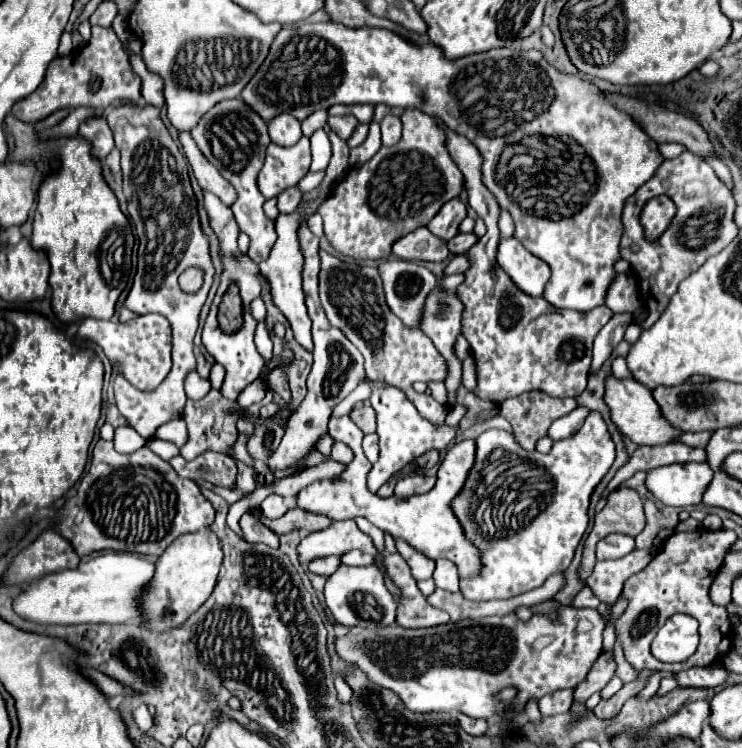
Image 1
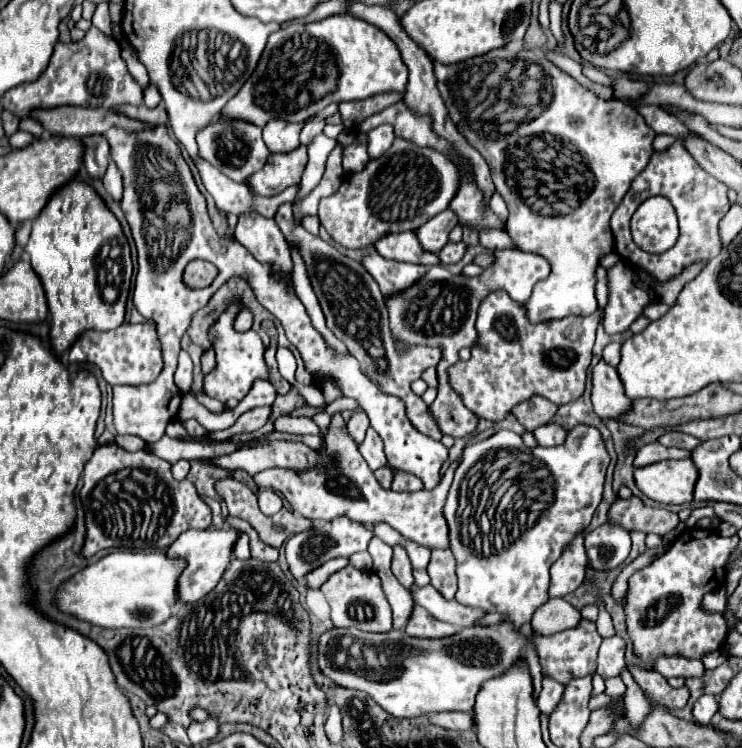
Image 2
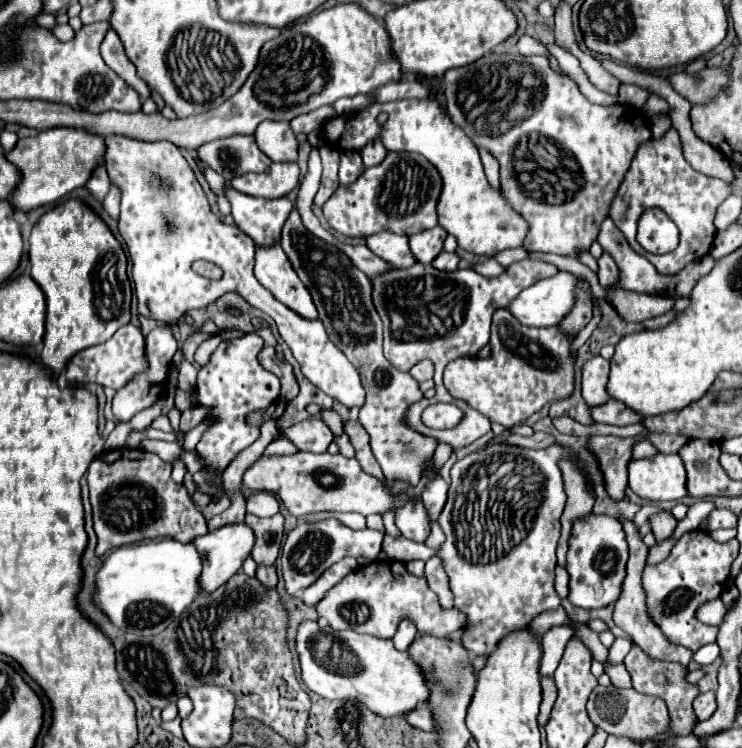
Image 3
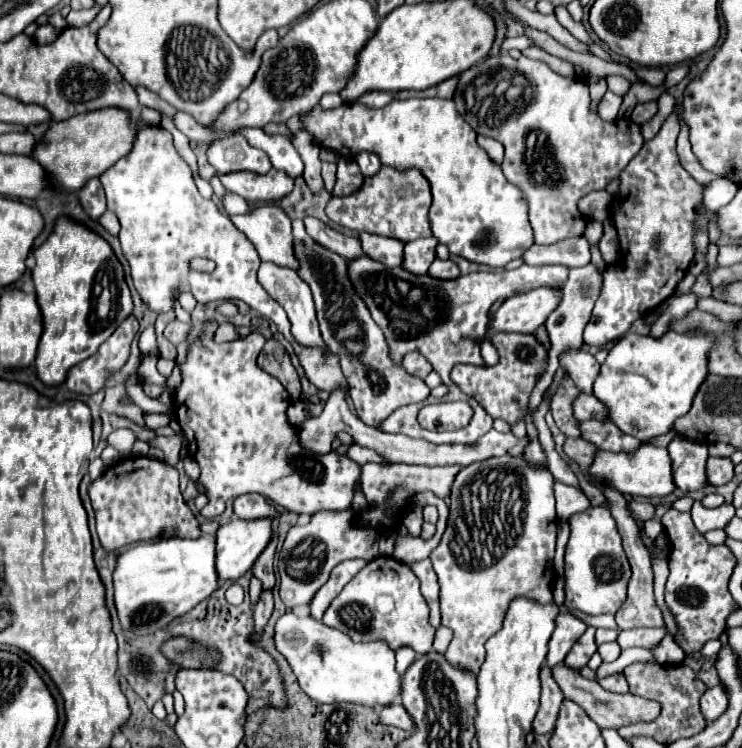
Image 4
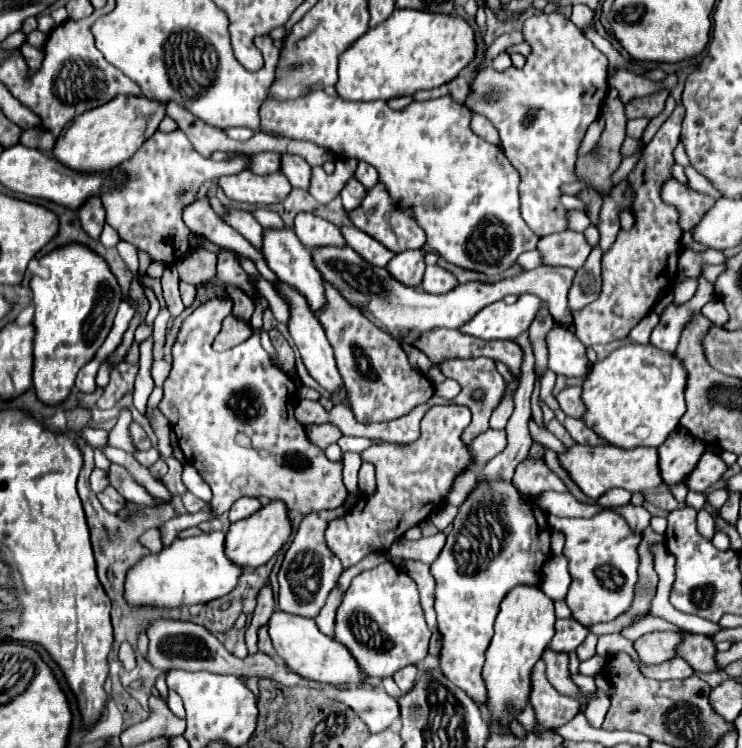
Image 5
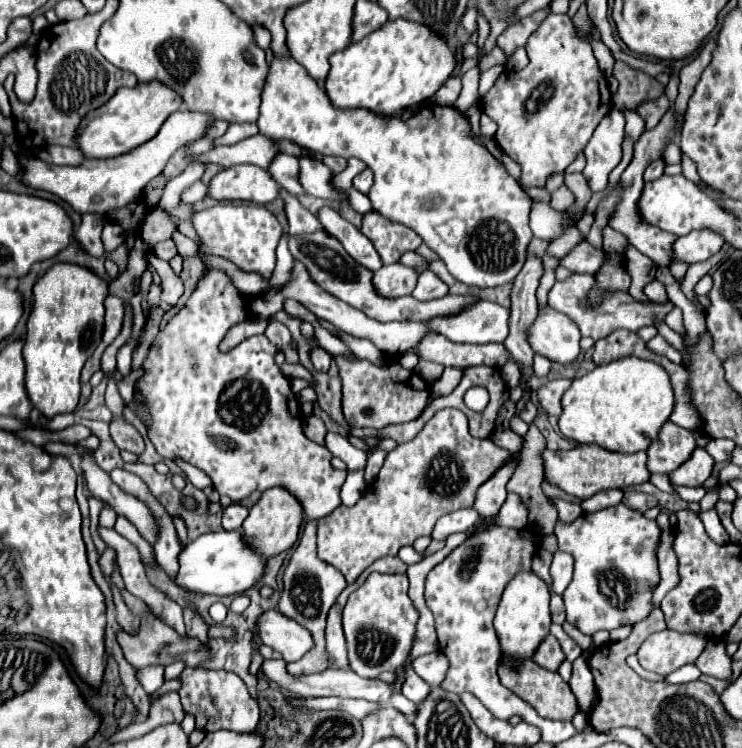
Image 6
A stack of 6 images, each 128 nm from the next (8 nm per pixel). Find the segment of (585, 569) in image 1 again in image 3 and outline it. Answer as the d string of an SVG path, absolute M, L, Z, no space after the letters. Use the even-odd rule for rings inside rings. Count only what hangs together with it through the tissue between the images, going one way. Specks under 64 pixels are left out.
M662 512L662 514L652 516L652 532L656 536L656 544L668 540L674 534L676 524L678 522L676 522L676 518L670 512Z

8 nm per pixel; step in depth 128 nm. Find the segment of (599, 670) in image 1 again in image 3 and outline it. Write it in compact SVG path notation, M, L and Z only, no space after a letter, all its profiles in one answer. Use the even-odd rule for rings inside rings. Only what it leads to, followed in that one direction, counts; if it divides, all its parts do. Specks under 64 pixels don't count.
M616 638L614 644L612 644L612 648L610 648L610 654L608 654L610 664L620 664L624 660L626 652L630 650L630 646L632 646L630 638Z

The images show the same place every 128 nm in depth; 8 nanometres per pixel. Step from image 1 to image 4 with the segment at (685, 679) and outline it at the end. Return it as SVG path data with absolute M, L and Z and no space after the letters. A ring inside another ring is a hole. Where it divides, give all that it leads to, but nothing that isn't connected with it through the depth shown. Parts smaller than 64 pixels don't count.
M566 438L564 442L564 454L574 462L578 462L584 474L586 474L586 468L592 464L592 456L596 454L596 450L598 448L594 444L580 438ZM600 488L608 502L610 502L610 512L618 524L618 532L622 534L622 540L624 540L624 550L626 550L626 556L630 560L630 566L632 566L632 578L630 578L630 584L628 584L628 598L624 602L624 606L616 612L616 624L620 626L620 630L626 630L626 628L636 628L636 626L664 626L664 620L662 620L662 612L660 608L656 606L654 602L654 588L652 588L652 580L654 580L654 572L652 572L652 564L650 564L650 552L648 548L642 544L640 540L640 534L638 534L638 526L636 522L630 518L630 512L628 512L628 502L624 500L624 496L612 488ZM666 634L666 638L654 648L654 656L660 664L682 664L682 660L686 658L684 650L672 640L670 634Z

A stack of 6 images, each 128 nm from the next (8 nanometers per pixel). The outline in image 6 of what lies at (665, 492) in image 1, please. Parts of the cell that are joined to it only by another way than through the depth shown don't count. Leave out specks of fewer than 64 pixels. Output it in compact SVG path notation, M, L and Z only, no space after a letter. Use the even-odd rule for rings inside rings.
M576 446L572 450L544 450L542 452L544 462L544 480L548 480L552 486L564 490L570 496L576 496L580 500L586 500L594 496L596 492L610 490L610 488L626 488L626 486L638 486L648 480L648 468L646 468L646 454L618 454L608 452L600 446Z

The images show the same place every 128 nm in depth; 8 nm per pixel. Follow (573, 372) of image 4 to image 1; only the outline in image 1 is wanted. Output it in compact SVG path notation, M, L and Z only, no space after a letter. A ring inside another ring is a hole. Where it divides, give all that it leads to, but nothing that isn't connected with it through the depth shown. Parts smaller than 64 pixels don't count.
M610 374L606 378L604 384L604 402L610 408L610 418L612 422L638 446L656 446L656 444L666 444L676 440L676 436L680 434L680 430L672 428L664 416L660 414L658 404L652 398L652 392L648 388L644 388L642 384L636 384L632 378L622 378L618 380L614 374Z

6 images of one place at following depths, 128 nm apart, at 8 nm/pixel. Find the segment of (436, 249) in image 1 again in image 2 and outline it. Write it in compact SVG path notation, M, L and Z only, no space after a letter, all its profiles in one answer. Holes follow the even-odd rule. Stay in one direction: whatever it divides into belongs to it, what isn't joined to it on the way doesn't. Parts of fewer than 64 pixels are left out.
M400 232L400 234L382 236L374 244L374 248L376 248L378 254L382 254L388 260L424 264L424 266L438 264L438 256L422 250L418 240L416 240L416 236L414 236L414 232Z

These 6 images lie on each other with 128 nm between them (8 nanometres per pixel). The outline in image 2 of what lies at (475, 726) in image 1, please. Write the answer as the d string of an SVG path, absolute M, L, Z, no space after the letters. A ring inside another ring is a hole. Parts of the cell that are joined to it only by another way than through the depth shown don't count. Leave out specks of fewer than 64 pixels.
M438 712L428 716L430 724L440 724L442 728L448 730L472 730L474 728L474 720L470 714L464 712Z

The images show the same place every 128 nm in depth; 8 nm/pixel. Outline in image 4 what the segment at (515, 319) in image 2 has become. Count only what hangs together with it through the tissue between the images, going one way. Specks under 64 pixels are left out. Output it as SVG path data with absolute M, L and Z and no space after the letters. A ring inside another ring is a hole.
M498 332L498 334L492 334L492 344L496 346L500 354L500 362L496 366L480 368L480 366L470 366L470 364L466 366L460 364L452 370L452 380L460 386L462 392L476 398L492 418L502 418L508 424L512 424L518 418L526 416L530 392L534 390L536 378L546 368L548 356L546 356L546 348L538 344L532 334Z

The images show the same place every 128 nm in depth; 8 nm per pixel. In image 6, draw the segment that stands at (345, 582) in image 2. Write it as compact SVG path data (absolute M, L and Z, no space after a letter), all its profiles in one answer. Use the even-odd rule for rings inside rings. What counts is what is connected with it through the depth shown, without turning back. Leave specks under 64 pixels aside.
M372 572L366 582L352 592L348 604L344 608L344 634L348 642L348 658L350 668L360 674L362 678L376 678L380 672L396 672L400 664L406 662L408 652L412 648L414 632L416 632L418 612L408 596L408 578L406 574L380 574Z

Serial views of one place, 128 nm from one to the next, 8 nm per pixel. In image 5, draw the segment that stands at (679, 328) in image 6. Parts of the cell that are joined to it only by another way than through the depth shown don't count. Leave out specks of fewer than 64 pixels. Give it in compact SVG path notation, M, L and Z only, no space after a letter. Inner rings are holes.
M696 278L692 280L684 280L684 284L680 282L674 290L674 304L684 304L688 298L692 298L696 292Z

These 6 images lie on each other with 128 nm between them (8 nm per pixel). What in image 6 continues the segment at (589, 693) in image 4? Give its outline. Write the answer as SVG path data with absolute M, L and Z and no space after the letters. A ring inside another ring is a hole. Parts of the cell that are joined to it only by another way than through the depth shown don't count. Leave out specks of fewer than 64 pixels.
M552 634L542 640L542 644L538 646L538 650L536 650L534 656L532 656L532 660L534 660L536 664L540 664L540 666L544 666L544 668L548 668L548 670L558 670L558 666L562 664L564 658L566 658L566 656L564 656L562 648L560 648L558 640L556 640Z

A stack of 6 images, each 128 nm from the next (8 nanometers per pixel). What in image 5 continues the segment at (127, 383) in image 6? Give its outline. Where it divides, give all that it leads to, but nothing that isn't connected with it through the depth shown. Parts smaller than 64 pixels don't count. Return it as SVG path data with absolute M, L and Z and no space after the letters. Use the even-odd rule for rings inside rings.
M165 360L154 361L152 366L152 378L156 386L163 386L164 380L168 377L171 367L171 363L168 363ZM122 410L117 423L109 433L109 446L122 449L129 453L134 453L137 450L132 444L130 436L129 425L131 422L131 413L128 410Z

